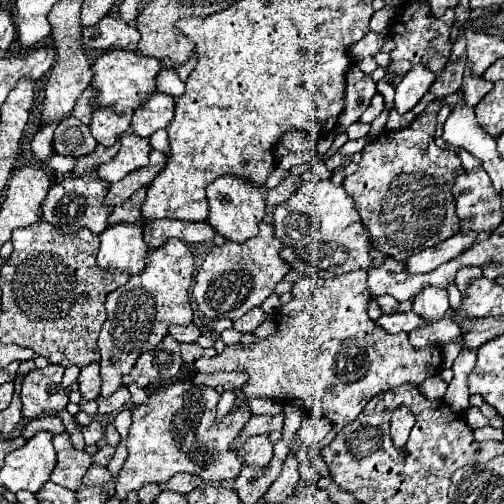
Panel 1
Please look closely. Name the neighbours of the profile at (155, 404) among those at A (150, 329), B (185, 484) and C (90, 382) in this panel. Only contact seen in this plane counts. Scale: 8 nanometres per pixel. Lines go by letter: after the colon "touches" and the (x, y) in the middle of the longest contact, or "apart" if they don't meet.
A: apart
B: touches (184, 472)
C: apart

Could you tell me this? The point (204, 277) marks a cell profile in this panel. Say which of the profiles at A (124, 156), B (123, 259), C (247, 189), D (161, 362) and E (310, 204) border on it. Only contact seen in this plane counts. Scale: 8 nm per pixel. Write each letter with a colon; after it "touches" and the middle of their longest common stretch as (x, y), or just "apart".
A: apart
B: apart
C: touches (247, 239)
D: apart
E: touches (282, 248)

